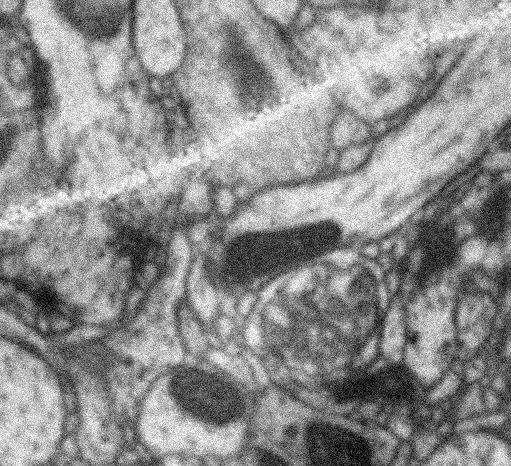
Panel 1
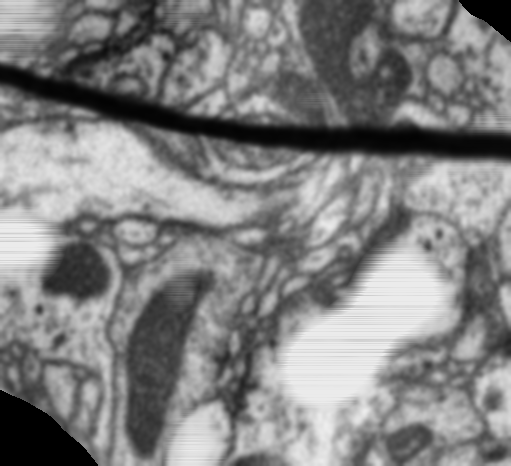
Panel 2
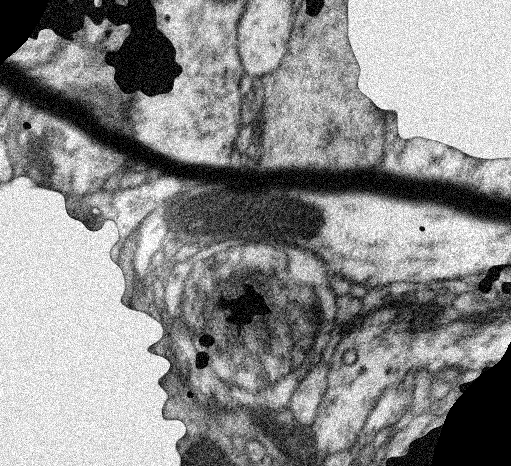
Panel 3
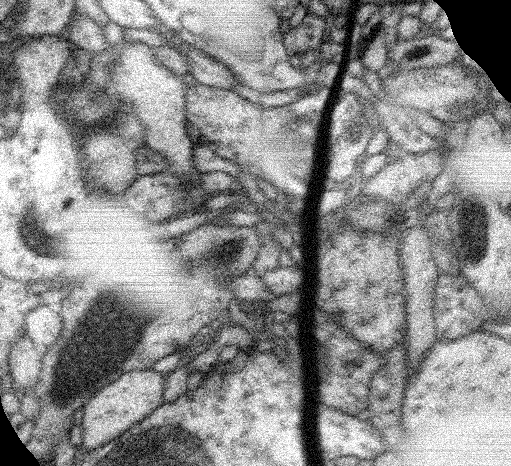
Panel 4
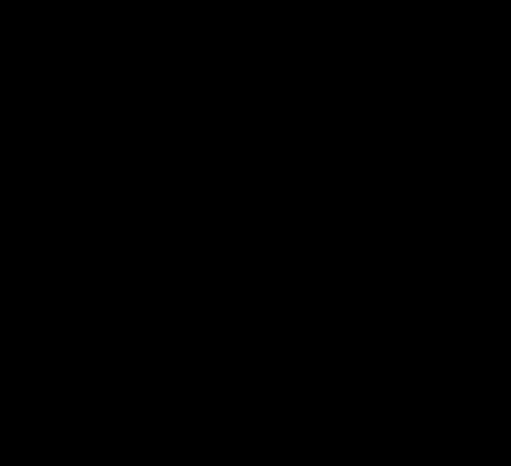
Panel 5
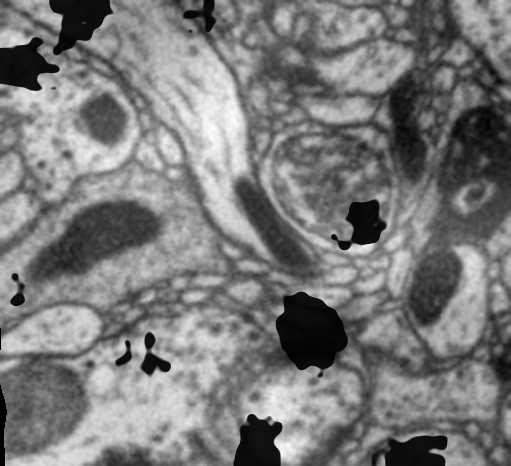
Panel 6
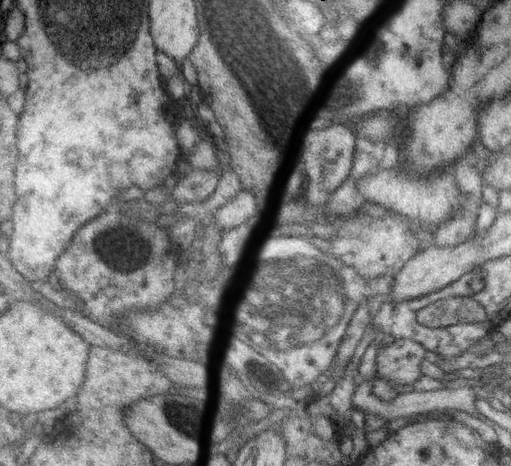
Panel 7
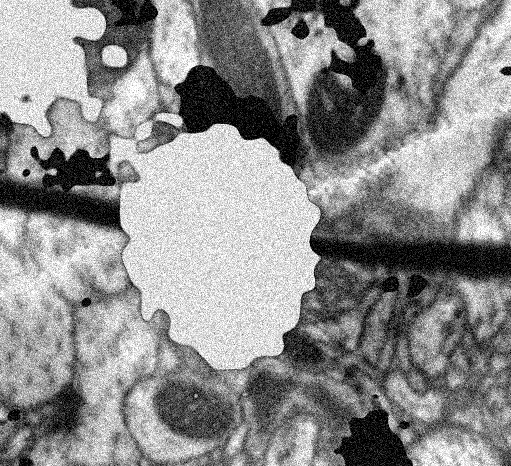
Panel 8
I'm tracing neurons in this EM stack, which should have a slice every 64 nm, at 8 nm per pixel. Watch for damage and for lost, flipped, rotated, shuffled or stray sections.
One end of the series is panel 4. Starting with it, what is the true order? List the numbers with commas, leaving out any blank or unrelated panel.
4, 7, 8, 2, 6, 1, 3

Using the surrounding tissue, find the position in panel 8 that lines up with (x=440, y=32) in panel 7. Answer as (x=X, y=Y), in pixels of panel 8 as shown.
(x=438, y=62)

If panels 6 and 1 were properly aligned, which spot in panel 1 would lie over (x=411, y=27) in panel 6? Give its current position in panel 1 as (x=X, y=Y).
(x=455, y=388)

